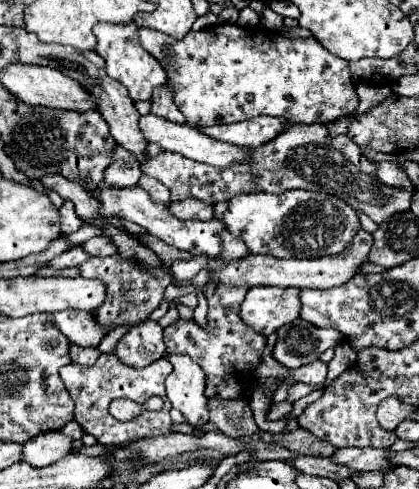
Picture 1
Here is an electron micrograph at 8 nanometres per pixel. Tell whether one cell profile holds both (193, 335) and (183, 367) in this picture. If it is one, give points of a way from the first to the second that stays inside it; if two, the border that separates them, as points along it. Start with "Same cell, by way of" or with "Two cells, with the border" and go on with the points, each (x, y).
Two cells, with the border (167, 354), (183, 353), (187, 356), (190, 356), (196, 363), (198, 363), (198, 365), (200, 365), (202, 371), (206, 374), (205, 394), (208, 399)

